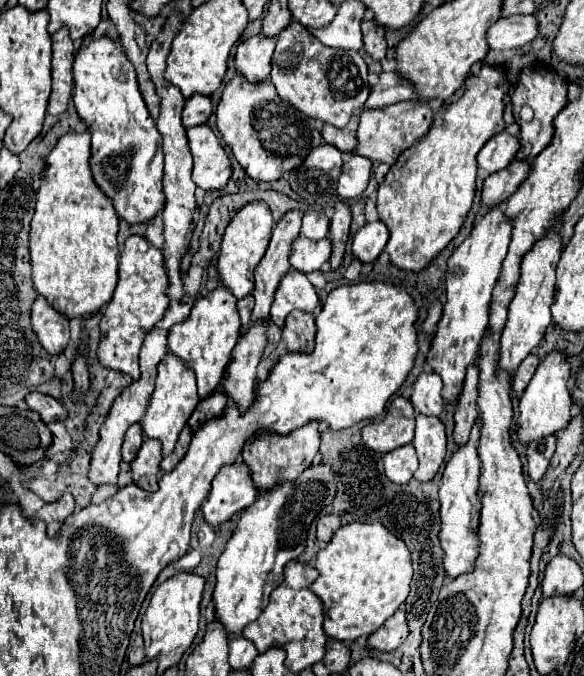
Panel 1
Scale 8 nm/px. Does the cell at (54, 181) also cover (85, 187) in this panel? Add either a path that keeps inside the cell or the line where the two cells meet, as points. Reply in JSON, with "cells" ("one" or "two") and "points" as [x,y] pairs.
{"cells":"one","points":[[83,189]]}

